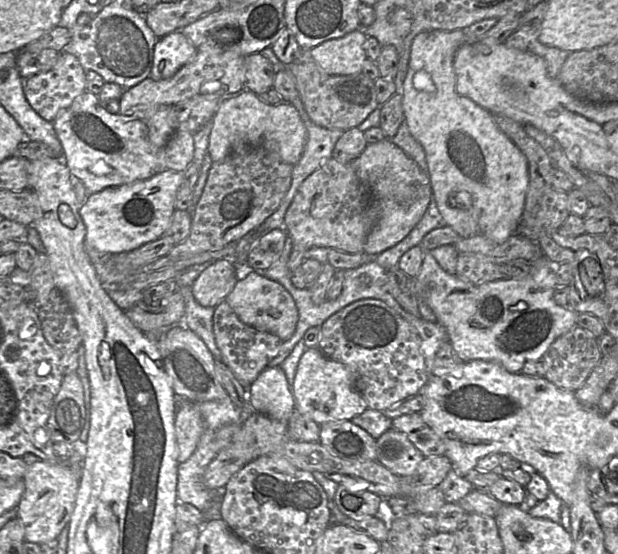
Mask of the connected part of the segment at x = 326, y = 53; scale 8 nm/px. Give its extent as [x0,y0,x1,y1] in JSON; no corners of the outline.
[310,30,367,75]

